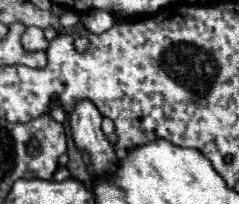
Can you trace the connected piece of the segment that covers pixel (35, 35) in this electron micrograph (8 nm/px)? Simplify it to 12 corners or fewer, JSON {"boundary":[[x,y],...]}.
{"boundary":[[27,28],[23,48],[47,50],[49,42],[41,28]]}

